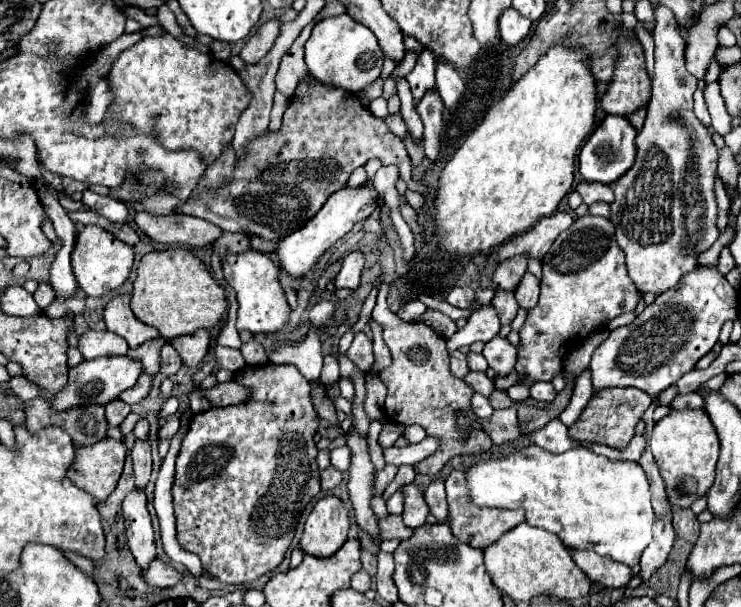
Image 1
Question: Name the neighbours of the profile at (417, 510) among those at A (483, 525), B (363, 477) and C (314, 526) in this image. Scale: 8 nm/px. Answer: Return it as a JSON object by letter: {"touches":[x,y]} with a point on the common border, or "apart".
{"A":"apart","B":"apart","C":"apart"}

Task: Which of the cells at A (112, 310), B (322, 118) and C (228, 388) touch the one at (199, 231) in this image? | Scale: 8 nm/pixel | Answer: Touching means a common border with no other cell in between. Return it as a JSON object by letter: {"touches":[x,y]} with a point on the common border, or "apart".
{"A":"apart","B":{"touches":[201,218]},"C":"apart"}

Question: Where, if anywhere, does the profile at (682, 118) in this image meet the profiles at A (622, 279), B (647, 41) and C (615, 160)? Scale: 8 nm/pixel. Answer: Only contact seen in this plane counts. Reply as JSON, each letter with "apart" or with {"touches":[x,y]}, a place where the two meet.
{"A":{"touches":[625,257]},"B":{"touches":[654,55]},"C":{"touches":[634,160]}}

